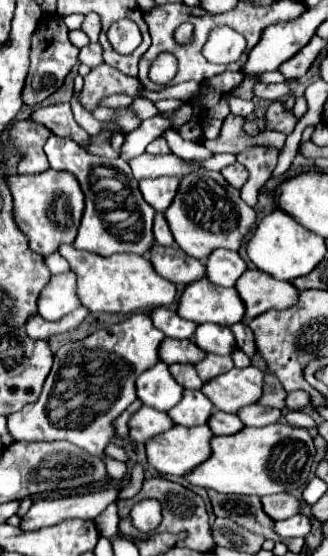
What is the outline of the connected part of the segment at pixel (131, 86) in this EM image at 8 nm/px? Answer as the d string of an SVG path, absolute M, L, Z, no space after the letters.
M102 64L98 68L92 68L92 72L84 76L80 102L86 110L94 110L104 96L118 94L118 92L124 92L134 98L138 94L138 80L126 78L126 74L114 70L112 66Z

